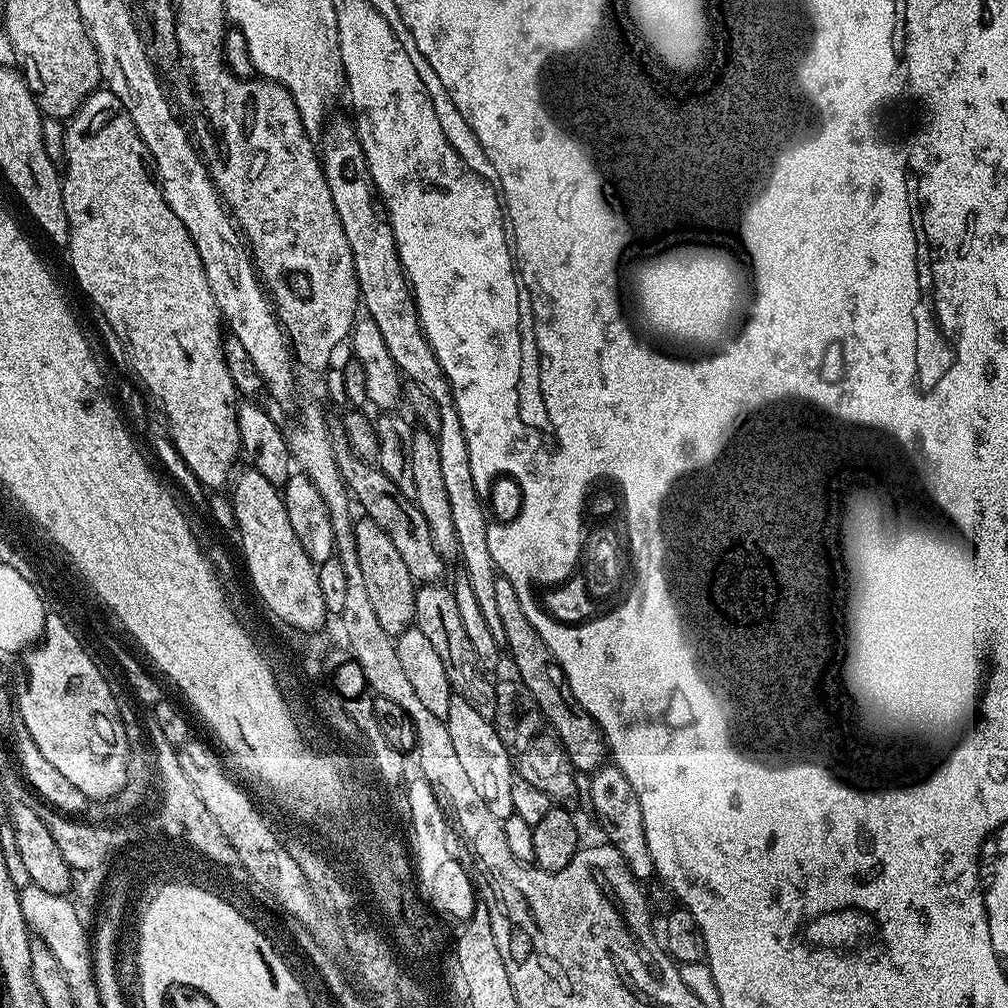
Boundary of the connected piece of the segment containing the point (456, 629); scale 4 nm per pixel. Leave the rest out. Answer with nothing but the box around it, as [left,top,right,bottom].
[415,584,496,721]

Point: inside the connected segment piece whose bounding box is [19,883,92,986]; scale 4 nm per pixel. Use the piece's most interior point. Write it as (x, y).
(53, 919)

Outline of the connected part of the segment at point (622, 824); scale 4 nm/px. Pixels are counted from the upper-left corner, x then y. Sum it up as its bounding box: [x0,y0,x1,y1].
[588,766,656,882]

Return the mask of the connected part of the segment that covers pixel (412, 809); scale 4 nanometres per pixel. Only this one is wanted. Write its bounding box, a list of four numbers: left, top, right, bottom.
[400,757,478,922]

